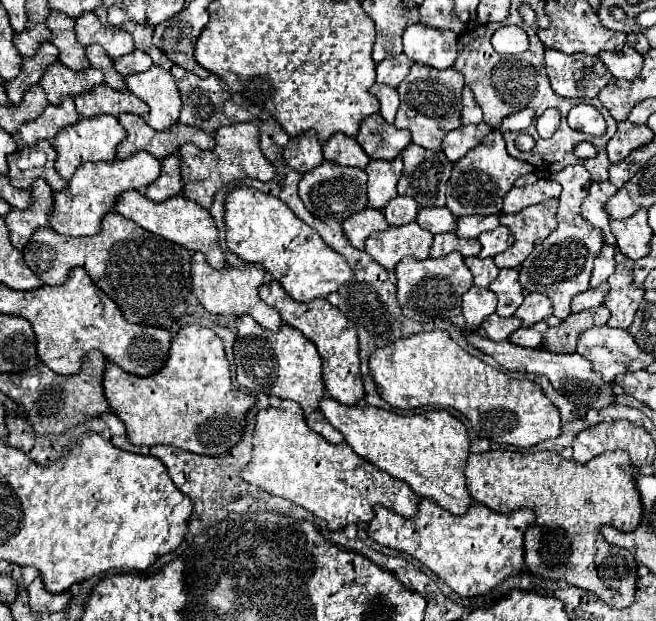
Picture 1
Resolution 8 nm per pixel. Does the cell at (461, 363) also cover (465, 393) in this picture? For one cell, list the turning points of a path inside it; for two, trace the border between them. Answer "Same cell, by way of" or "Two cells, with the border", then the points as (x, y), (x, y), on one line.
Same cell, by way of (463, 378)

